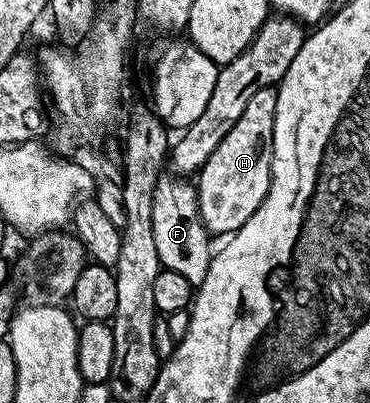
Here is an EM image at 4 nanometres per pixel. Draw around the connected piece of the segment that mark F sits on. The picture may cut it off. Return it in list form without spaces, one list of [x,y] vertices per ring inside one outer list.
[[[169,172],[160,173],[154,184],[150,220],[153,222],[153,242],[156,243],[160,265],[176,270],[177,274],[189,279],[192,287],[197,288],[208,273],[213,248],[209,246],[210,233],[200,217],[196,185],[186,177]]]

